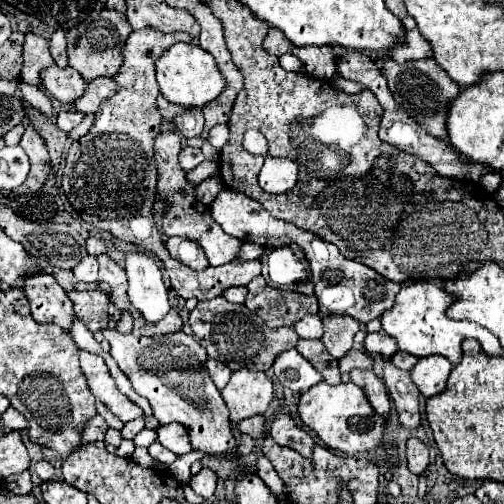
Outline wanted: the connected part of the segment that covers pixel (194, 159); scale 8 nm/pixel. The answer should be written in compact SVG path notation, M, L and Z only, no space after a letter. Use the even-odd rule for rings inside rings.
M184 147L184 149L180 151L180 167L182 167L184 171L194 169L194 167L200 165L202 161L204 161L204 155L202 155L202 151L196 149L196 147Z

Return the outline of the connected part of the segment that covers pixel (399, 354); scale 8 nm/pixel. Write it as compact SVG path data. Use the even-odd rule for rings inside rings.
M396 351L396 353L390 357L390 361L392 361L398 369L410 371L410 369L416 365L418 357L414 357L414 355L410 355L410 353L404 353L404 351Z

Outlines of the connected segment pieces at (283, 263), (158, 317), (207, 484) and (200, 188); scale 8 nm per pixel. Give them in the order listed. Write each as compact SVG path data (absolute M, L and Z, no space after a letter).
M280 247L280 249L272 249L272 251L265 249L259 260L263 266L262 275L266 280L269 280L270 277L270 281L276 287L298 285L298 283L308 281L308 267L296 259L292 247Z
M136 253L128 255L126 275L128 275L128 299L132 307L148 323L162 321L170 311L170 297L154 259Z
M202 469L198 475L194 475L194 477L190 479L188 485L194 489L196 495L200 495L200 497L206 501L206 499L210 499L210 497L214 495L216 481L218 481L218 477L216 477L214 471L210 471L210 469Z
M220 177L216 179L206 179L202 181L200 185L196 185L196 199L202 203L202 205L210 205L210 201L214 201L214 197L218 195L218 189L222 189L222 181Z

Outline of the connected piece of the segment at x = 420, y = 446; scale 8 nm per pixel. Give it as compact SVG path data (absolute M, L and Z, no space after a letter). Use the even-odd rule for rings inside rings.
M410 437L406 441L406 463L408 469L416 475L420 475L422 469L426 469L428 465L428 447L416 437Z

